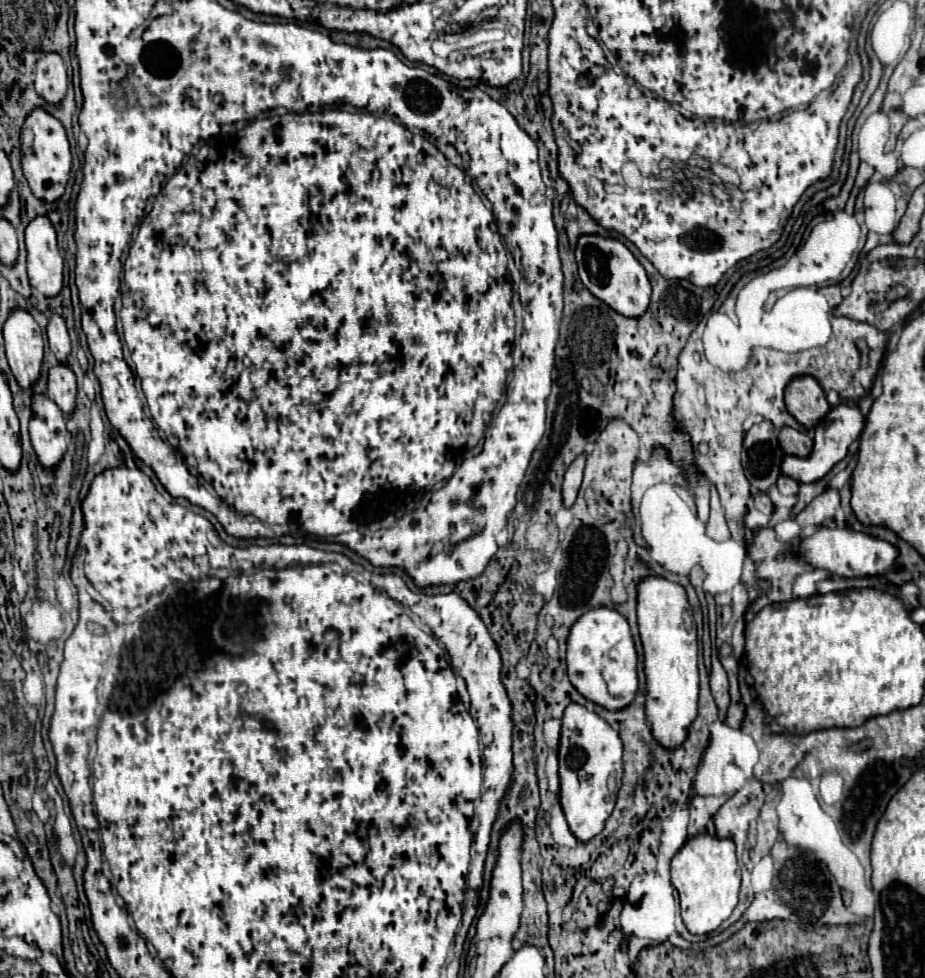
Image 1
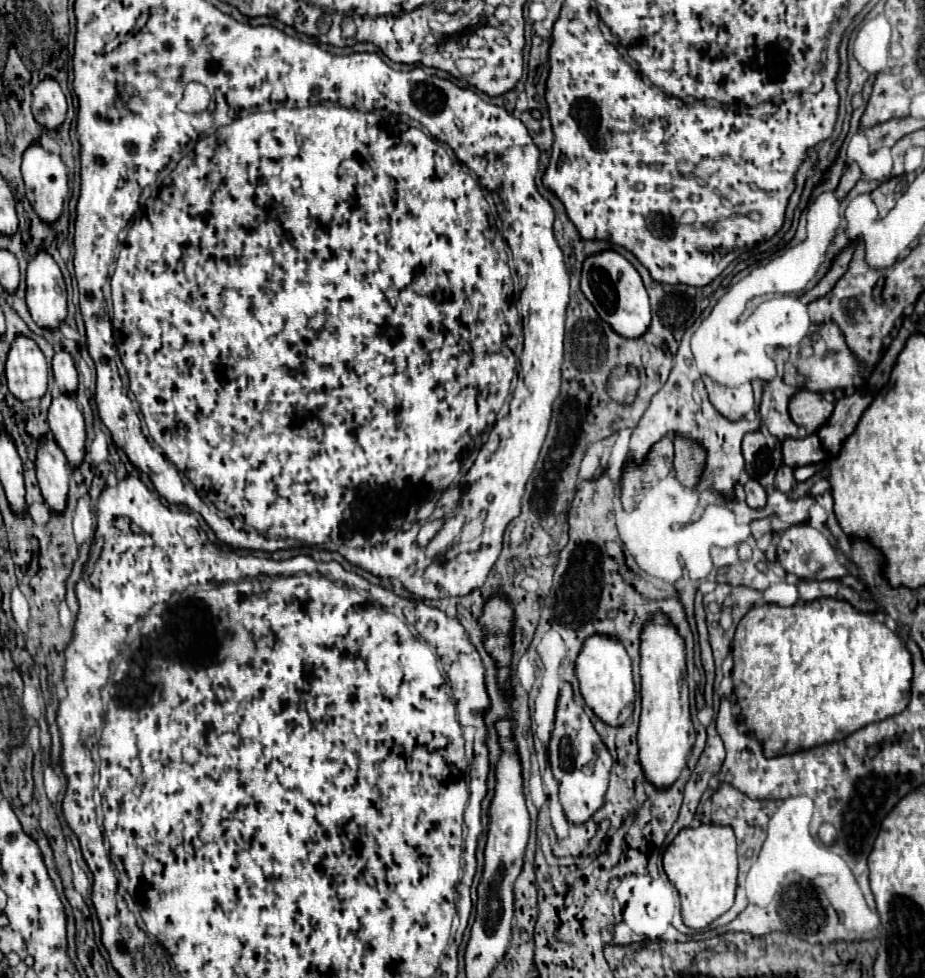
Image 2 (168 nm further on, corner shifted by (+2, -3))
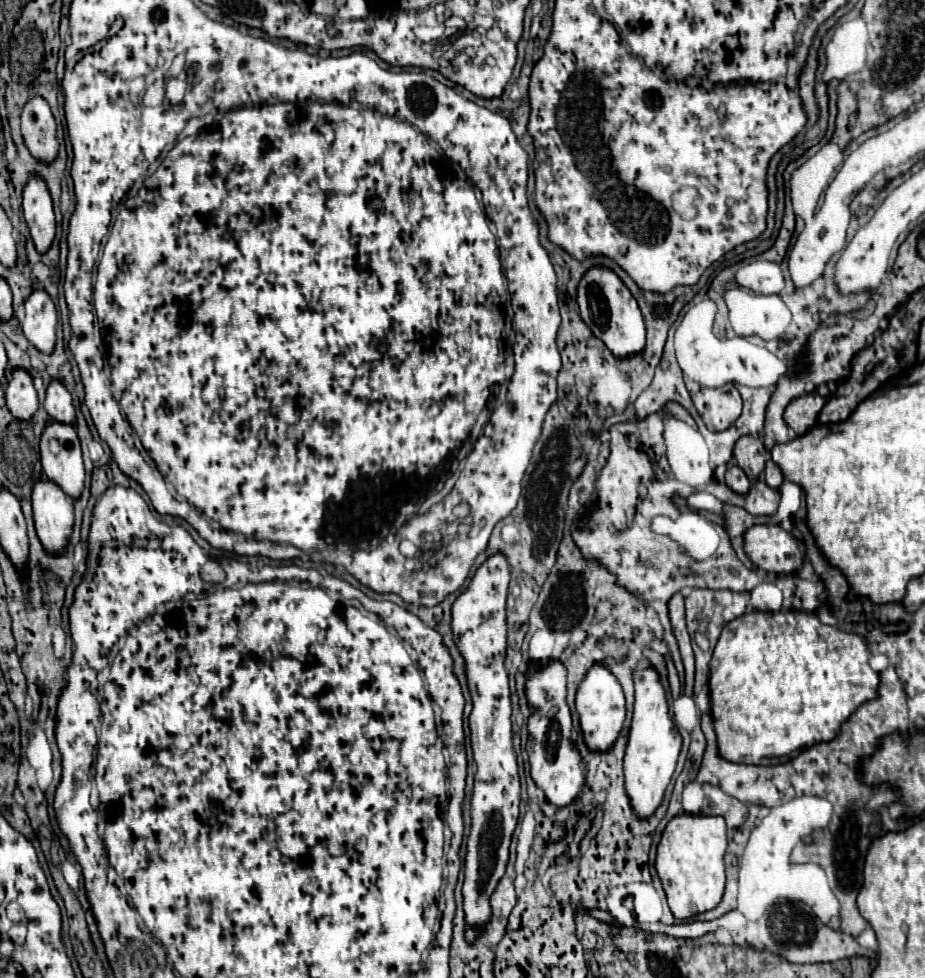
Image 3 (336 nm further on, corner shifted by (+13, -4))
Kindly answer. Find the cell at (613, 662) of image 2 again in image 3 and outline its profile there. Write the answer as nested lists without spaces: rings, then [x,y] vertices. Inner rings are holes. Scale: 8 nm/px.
[[[595,662],[585,678],[579,684],[577,690],[577,712],[579,712],[579,724],[585,734],[585,742],[591,750],[609,750],[613,742],[617,740],[621,726],[625,722],[625,696],[621,692],[621,684],[617,684],[617,678],[613,672],[603,664]]]

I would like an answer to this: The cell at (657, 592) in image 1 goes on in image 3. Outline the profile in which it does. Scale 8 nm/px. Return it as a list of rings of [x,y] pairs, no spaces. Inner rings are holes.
[[[653,666],[637,670],[635,682],[635,706],[633,720],[625,750],[625,790],[631,806],[639,818],[651,816],[663,800],[665,788],[675,772],[675,764],[681,752],[681,734],[669,716],[667,694],[661,684],[661,676]]]

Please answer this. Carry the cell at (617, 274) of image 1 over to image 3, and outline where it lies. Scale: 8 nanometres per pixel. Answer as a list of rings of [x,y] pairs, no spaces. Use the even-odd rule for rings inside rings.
[[[603,266],[589,268],[579,286],[577,286],[577,304],[581,310],[583,322],[593,330],[593,334],[605,342],[605,346],[617,356],[627,358],[631,354],[637,354],[645,346],[645,324],[641,310],[637,306],[637,300],[627,290],[623,280],[611,270]]]

